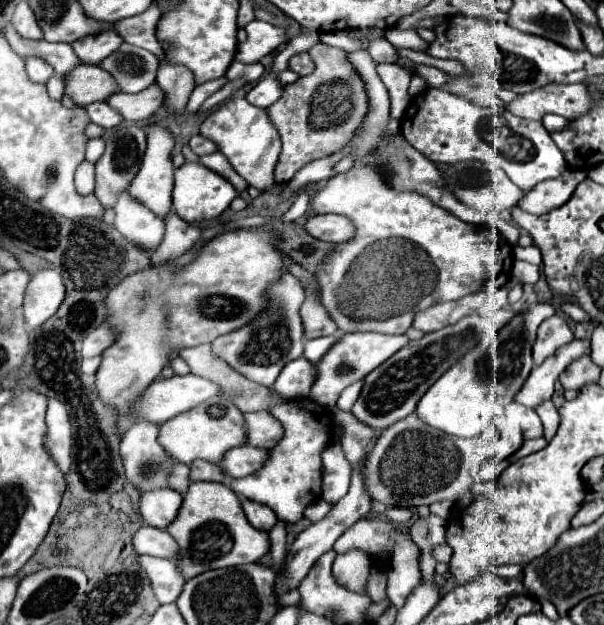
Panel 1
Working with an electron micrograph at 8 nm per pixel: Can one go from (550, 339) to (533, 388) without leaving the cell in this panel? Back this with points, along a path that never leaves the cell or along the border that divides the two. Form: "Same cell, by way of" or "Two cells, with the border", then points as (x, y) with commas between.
Two cells, with the border (534, 364), (542, 364), (544, 360), (553, 356), (557, 349), (571, 344), (575, 339)

